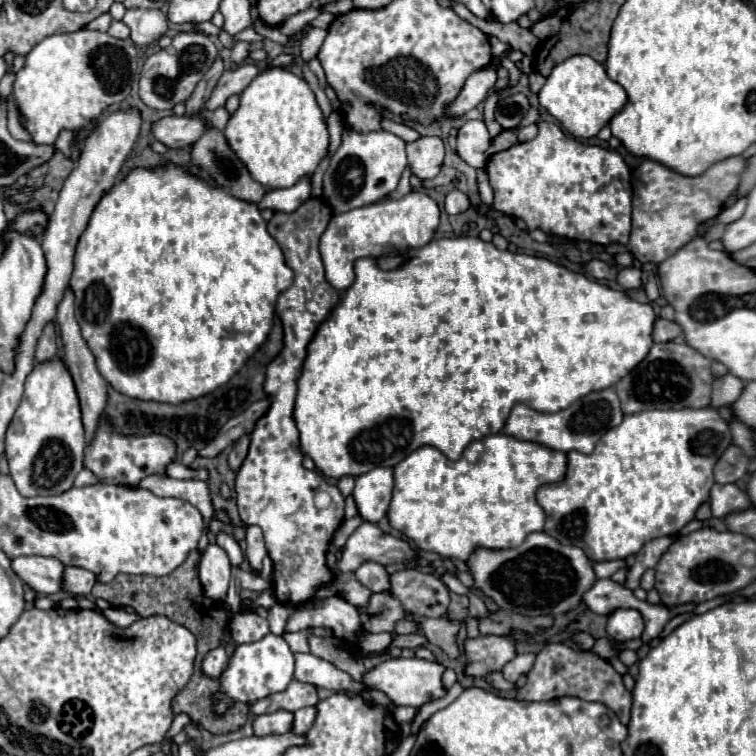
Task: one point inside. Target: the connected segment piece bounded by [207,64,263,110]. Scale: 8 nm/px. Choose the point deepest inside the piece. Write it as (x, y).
(233, 81)

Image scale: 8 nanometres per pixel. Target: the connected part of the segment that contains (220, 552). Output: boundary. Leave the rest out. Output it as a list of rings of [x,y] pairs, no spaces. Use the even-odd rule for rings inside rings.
[[[207,544],[199,562],[199,580],[203,584],[205,596],[223,602],[229,588],[229,574],[231,562],[225,550],[217,544]]]

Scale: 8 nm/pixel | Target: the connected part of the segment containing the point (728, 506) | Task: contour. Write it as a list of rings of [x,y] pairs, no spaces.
[[[713,484],[711,488],[711,514],[723,518],[731,512],[749,508],[749,496],[735,484]]]

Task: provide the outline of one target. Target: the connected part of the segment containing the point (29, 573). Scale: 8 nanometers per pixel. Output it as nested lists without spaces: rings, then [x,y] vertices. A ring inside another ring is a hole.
[[[17,556],[11,560],[11,568],[35,592],[55,594],[61,590],[61,576],[65,566],[55,558]]]

